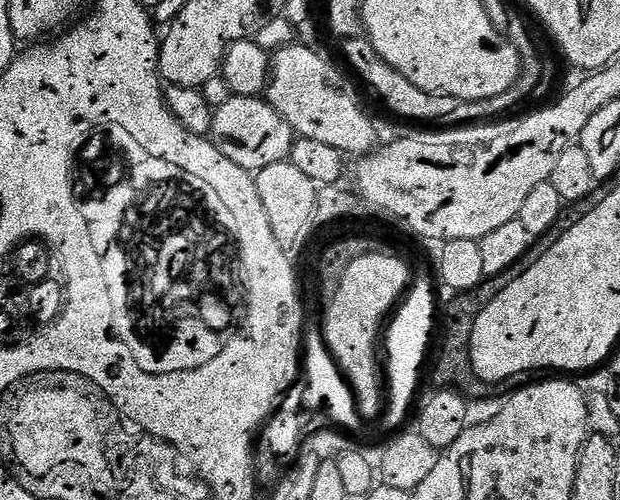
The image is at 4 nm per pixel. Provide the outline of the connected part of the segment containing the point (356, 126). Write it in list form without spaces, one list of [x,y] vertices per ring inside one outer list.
[[[301,45],[283,47],[270,59],[270,78],[266,88],[268,104],[283,117],[301,139],[323,141],[348,157],[363,157],[377,146],[372,119],[352,91],[343,91],[328,76],[321,52]]]

